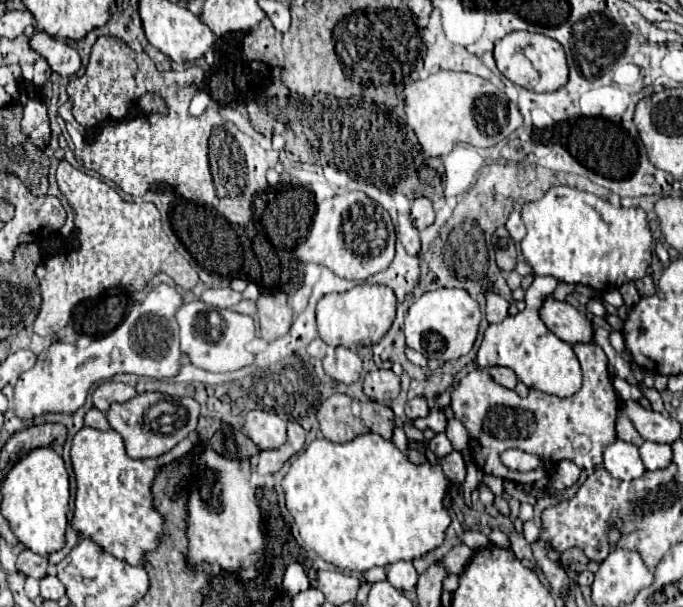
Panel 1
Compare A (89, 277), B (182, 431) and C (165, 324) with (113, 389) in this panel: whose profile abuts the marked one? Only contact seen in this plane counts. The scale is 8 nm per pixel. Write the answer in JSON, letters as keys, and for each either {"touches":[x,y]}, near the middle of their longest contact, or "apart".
{"A":"apart","B":{"touches":[121,402]},"C":{"touches":[106,380]}}

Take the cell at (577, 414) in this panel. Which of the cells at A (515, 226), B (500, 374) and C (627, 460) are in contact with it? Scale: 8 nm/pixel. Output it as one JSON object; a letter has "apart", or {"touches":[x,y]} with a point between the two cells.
{"A":"apart","B":{"touches":[497,381]},"C":{"touches":[604,451]}}

